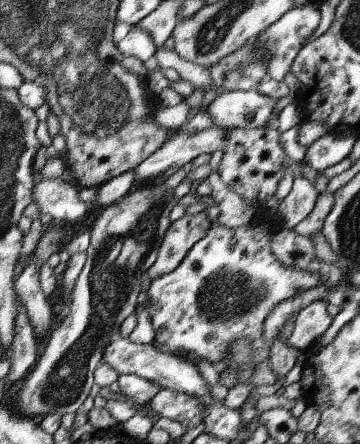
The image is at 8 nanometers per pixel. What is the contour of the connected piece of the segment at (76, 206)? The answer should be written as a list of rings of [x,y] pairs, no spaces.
[[[61,177],[57,179],[43,179],[37,185],[31,187],[33,203],[37,203],[41,213],[51,215],[53,221],[67,223],[67,221],[77,221],[83,217],[89,205],[79,201],[77,197],[79,189]]]

